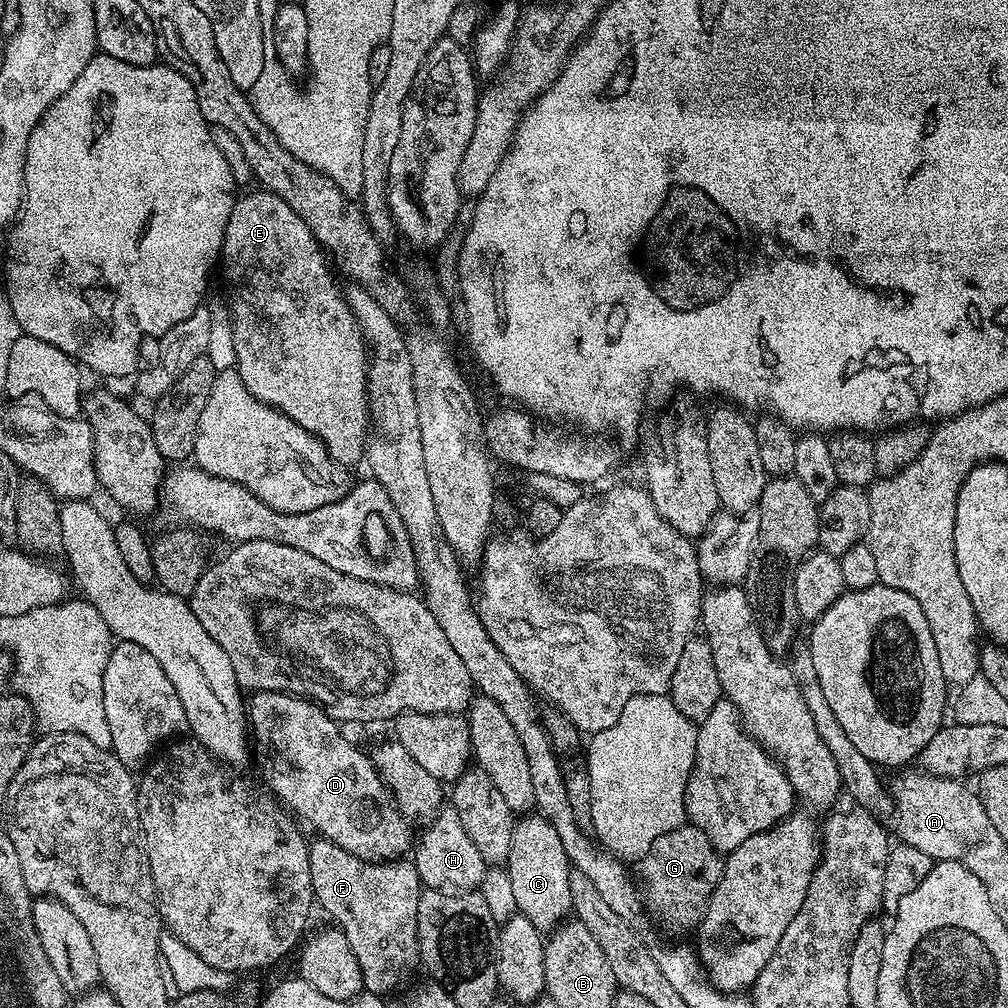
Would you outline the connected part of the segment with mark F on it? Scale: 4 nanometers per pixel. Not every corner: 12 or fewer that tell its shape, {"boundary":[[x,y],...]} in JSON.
{"boundary":[[308,845],[315,903],[346,934],[364,992],[417,967],[411,859]]}

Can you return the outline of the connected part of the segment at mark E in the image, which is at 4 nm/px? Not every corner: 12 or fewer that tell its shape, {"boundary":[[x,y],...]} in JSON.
{"boundary":[[272,192],[220,247],[246,390],[341,466],[370,435],[366,341]]}

